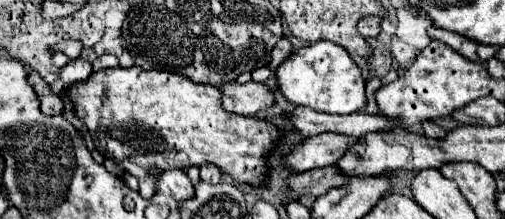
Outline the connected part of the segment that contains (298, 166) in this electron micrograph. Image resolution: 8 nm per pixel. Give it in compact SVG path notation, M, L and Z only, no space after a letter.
M336 132L316 134L304 144L296 146L288 156L284 156L284 164L288 168L294 168L296 172L332 166L336 158L342 158L346 154L346 148L354 146L356 142L356 136L344 136Z

